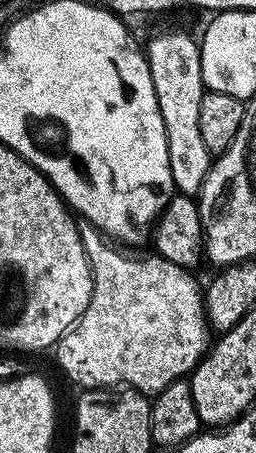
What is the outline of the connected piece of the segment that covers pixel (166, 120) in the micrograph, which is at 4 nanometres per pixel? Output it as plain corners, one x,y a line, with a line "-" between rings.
165,31
150,41
147,58
155,97
159,101
159,113
163,117
163,129
167,133
167,157
171,165
173,190
178,195
195,197
201,191
214,160
203,143
199,129
200,102
207,90
201,68
201,48
198,40
192,39
185,31

